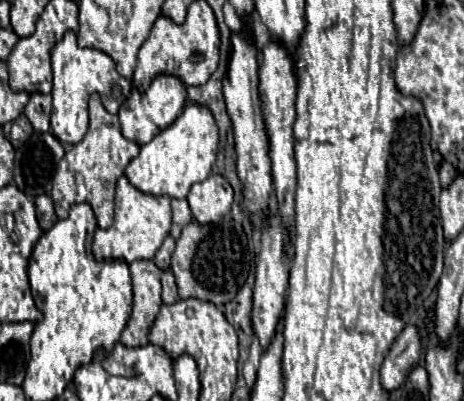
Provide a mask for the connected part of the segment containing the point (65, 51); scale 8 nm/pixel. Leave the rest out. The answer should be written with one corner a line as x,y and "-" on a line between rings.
67,32
63,40
55,44
51,52
51,67
51,134
65,146
73,146
85,136
89,126
88,100
93,92
101,94
103,106
111,114
117,114
123,102
127,100
127,94
131,94
131,82
115,70
113,60
101,50
79,48
75,32

